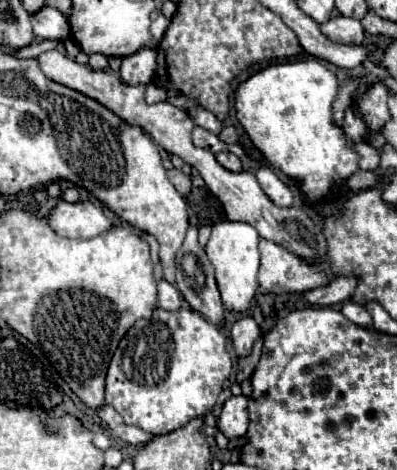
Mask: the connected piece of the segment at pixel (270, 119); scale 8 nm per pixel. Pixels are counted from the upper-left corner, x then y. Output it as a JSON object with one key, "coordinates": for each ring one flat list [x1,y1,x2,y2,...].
{"coordinates":[[317,59,271,65,241,83,235,93,237,119,245,127,253,145,275,169,297,179,299,189,311,203,329,197,355,171,359,171,359,155,351,143,367,141,369,135,355,105,345,109,341,127,333,123,331,107,337,93,337,75]]}

